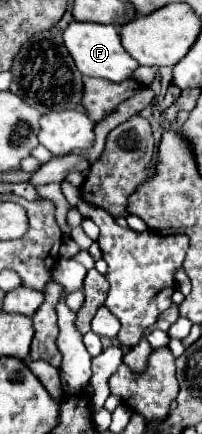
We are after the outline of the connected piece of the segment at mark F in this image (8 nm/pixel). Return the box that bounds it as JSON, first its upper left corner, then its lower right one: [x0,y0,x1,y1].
[63,21,139,83]

